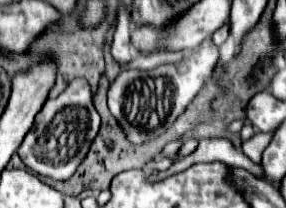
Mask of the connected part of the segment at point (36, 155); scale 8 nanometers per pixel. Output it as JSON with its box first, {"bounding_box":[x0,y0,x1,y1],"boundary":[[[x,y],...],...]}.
{"bounding_box":[17,79,99,179],"boundary":[[[73,79],[67,89],[55,97],[47,99],[35,117],[33,129],[25,135],[21,147],[17,149],[21,161],[37,175],[51,179],[69,179],[77,165],[89,151],[95,135],[99,131],[99,113],[93,107],[93,93],[87,79]]]}

